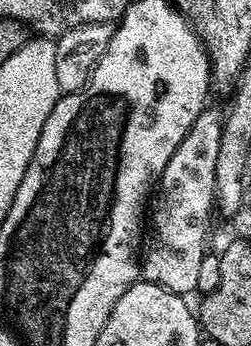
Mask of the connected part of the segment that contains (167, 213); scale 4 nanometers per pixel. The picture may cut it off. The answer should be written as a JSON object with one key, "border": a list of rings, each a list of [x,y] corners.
{"border":[[[214,104],[204,108],[160,173],[153,196],[153,216],[149,218],[150,230],[141,258],[141,276],[146,283],[160,285],[182,296],[195,292],[201,258],[207,250],[205,236],[211,208],[213,212],[215,204],[217,155],[224,115],[224,111]]]}

